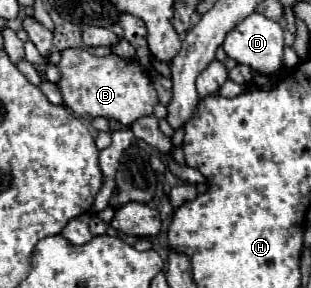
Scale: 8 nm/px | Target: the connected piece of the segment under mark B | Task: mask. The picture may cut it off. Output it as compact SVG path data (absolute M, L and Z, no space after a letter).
M69 48L61 52L59 70L61 70L59 90L63 96L63 104L79 118L93 120L97 116L103 116L113 118L123 126L131 126L137 118L153 114L157 94L151 86L149 74L137 64L137 60L127 62L117 54L97 58L91 56L85 48Z

